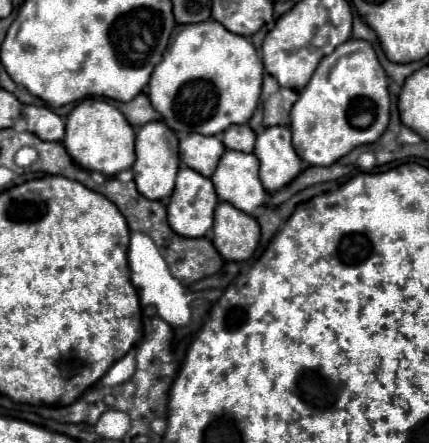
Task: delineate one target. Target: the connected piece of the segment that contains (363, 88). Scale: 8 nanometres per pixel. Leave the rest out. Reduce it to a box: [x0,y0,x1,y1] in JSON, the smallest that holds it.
[289,38,389,166]

